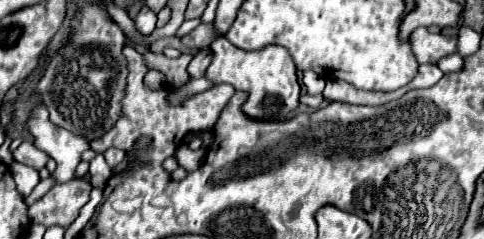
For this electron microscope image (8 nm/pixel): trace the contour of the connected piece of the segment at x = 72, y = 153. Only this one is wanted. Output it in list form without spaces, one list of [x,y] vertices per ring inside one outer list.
[[[39,101],[37,107],[31,111],[27,127],[35,145],[41,151],[47,151],[51,159],[55,159],[57,183],[71,181],[75,177],[77,165],[81,163],[81,153],[89,149],[89,141],[67,129],[59,129],[59,125],[53,125],[53,121],[49,121],[49,113],[43,101]]]

